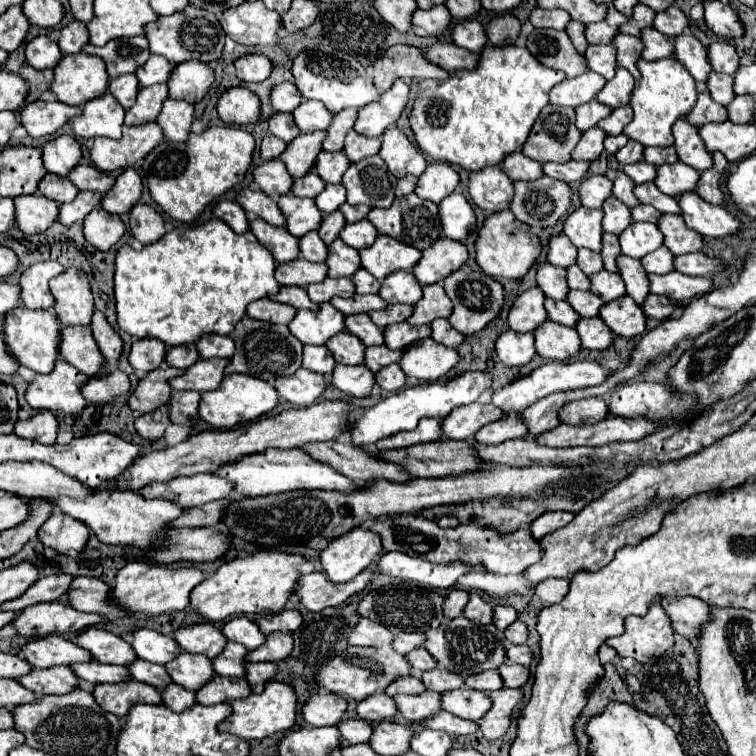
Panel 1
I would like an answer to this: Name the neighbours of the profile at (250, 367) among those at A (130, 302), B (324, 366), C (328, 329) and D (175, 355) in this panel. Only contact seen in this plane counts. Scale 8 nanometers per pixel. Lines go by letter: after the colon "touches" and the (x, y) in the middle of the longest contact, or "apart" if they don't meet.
A: touches (235, 324)
B: touches (302, 355)
C: touches (293, 335)
D: apart

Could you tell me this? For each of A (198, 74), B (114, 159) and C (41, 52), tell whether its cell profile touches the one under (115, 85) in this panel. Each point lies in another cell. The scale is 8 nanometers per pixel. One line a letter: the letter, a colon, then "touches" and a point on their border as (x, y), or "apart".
A: apart
B: apart
C: apart

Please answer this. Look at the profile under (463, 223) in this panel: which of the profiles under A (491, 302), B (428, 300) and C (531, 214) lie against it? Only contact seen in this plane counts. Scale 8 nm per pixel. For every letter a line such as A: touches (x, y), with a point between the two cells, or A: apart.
A: apart
B: apart
C: apart

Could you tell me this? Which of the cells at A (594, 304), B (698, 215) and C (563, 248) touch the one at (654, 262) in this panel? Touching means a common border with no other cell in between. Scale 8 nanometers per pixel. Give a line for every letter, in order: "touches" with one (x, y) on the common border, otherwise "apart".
A: apart
B: apart
C: apart

